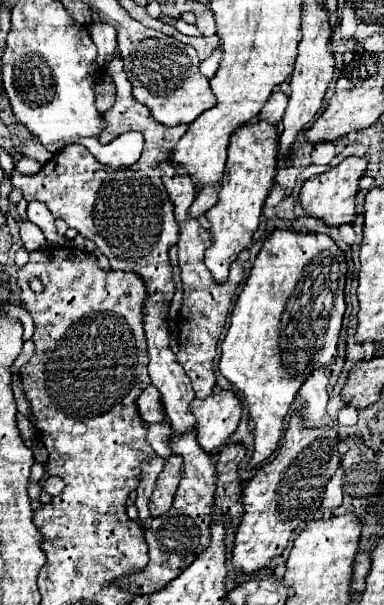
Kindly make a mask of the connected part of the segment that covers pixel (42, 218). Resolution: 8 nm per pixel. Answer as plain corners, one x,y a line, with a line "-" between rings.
30,202
28,204
28,220
34,222
44,232
48,244
54,244
54,246
64,246
66,244
66,236
56,234
54,218
52,218
48,206
44,206
42,202

